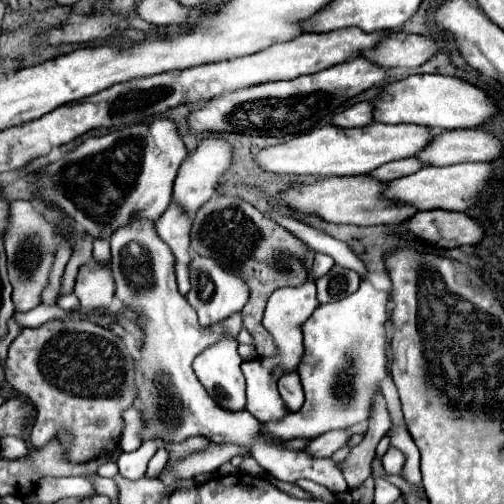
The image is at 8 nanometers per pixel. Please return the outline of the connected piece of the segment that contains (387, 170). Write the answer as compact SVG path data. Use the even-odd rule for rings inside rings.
M405 158L405 160L395 160L395 162L389 162L377 170L371 172L373 178L381 180L381 182L391 182L395 178L401 178L401 176L409 176L417 170L425 168L425 164L421 164L421 160L417 158Z

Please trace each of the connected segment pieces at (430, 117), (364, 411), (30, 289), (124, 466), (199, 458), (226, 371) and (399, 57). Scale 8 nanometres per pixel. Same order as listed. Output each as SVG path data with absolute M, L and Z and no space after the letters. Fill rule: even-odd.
M409 76L385 86L375 98L375 120L383 124L423 124L429 128L479 128L497 114L497 102L483 90L455 76Z
M361 280L361 286L349 298L339 302L321 304L311 318L301 326L305 352L297 366L297 374L301 378L305 390L305 404L301 410L287 414L283 420L265 424L263 434L271 440L293 440L293 438L315 438L329 430L345 430L357 422L365 422L369 418L369 404L373 392L379 388L379 382L387 374L387 358L385 358L385 342L387 342L387 302L389 294L375 290L369 280Z
M15 200L9 204L9 228L5 230L5 250L7 250L7 270L9 282L13 286L15 312L29 312L41 304L41 292L49 284L49 272L55 260L55 240L57 228L41 216L27 200Z
M147 440L143 442L135 452L121 452L121 456L115 460L119 474L127 480L139 480L145 476L149 458L157 452L159 442Z
M209 444L207 450L189 456L187 460L175 464L175 472L181 478L193 478L197 474L217 472L217 468L225 462L229 462L233 456L245 454L245 448L239 448L235 444Z
M223 336L221 340L217 340L209 348L205 348L205 352L201 352L193 362L193 370L199 378L199 382L205 386L209 396L225 410L243 410L245 408L245 378L239 368L243 360L237 352L237 346L239 344L233 336Z
M399 32L397 36L387 36L377 48L363 52L363 58L377 62L385 68L417 68L429 62L437 54L437 42L429 36Z

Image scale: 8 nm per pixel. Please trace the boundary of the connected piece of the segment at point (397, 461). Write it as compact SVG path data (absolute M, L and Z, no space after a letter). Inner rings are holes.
M393 446L383 456L383 468L387 470L387 474L399 474L401 468L403 468L403 462L405 462L403 452L393 448Z

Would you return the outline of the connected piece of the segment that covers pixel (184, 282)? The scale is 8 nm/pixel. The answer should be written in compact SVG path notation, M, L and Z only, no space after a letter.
M171 200L171 206L161 214L161 218L157 220L155 228L159 238L171 248L171 252L175 254L175 272L177 272L177 284L179 284L179 292L183 296L187 296L189 292L189 260L191 260L191 252L189 252L189 228L191 228L193 218L183 212L183 208Z

